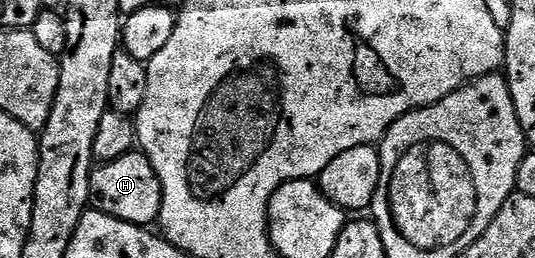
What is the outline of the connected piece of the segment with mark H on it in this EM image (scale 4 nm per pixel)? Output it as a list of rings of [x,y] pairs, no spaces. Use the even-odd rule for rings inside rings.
[[[135,150],[124,154],[124,158],[98,164],[90,174],[90,204],[97,211],[129,224],[153,225],[162,209],[162,187],[145,152]]]

